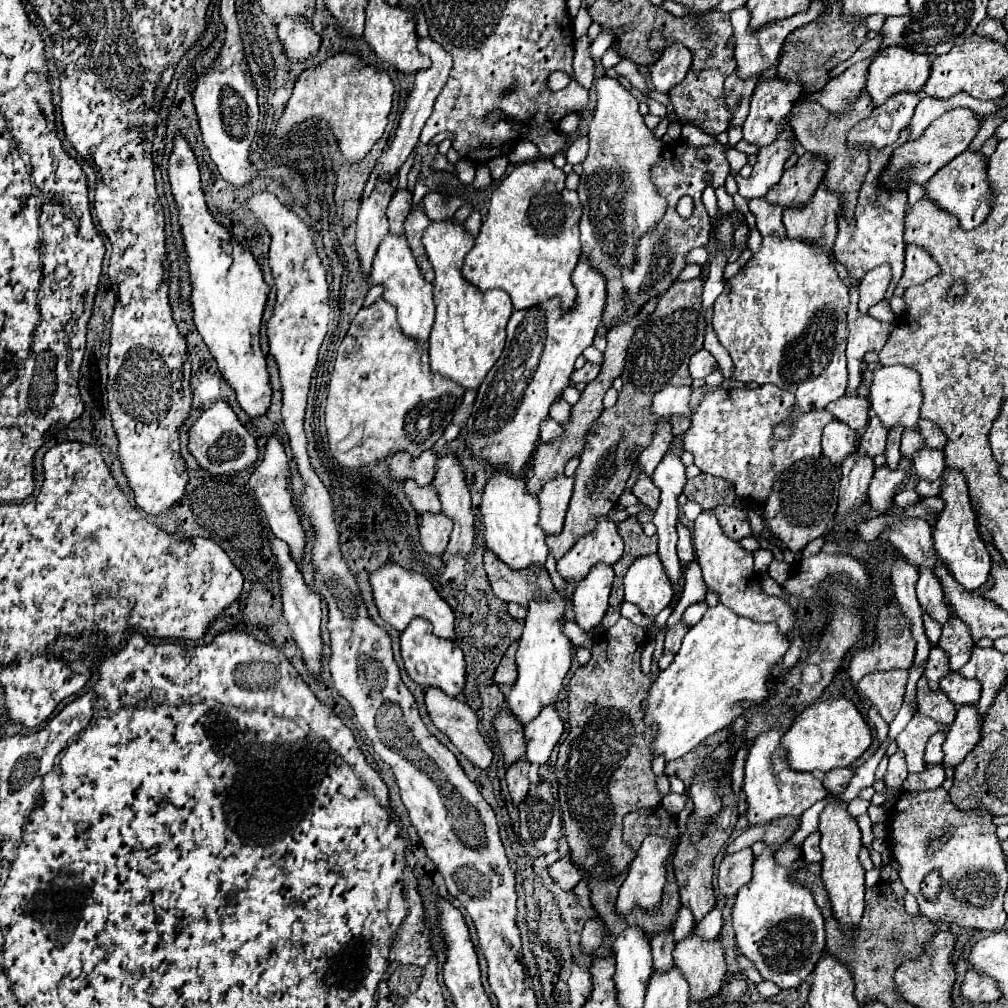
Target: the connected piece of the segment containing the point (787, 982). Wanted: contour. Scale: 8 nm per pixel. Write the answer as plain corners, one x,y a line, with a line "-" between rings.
766,846
762,856
754,862
750,884
738,890
732,906
732,928
740,954
756,964
764,980
786,990
800,986
810,976
822,956
826,938
824,920
810,890
790,882
790,874
806,866
806,862
800,860
794,868
780,868
774,864
774,852
774,846

